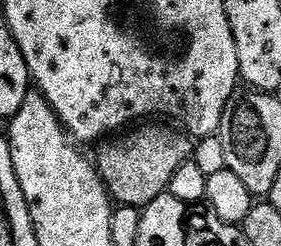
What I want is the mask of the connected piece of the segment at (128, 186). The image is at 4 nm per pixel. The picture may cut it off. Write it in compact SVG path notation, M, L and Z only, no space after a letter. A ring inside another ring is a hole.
M146 126L143 130L133 130L126 132L131 134L111 137L97 147L96 169L106 191L118 206L144 208L169 191L172 176L176 176L176 168L180 168L180 164L191 157L192 142L189 137L181 133L173 134L162 126Z

